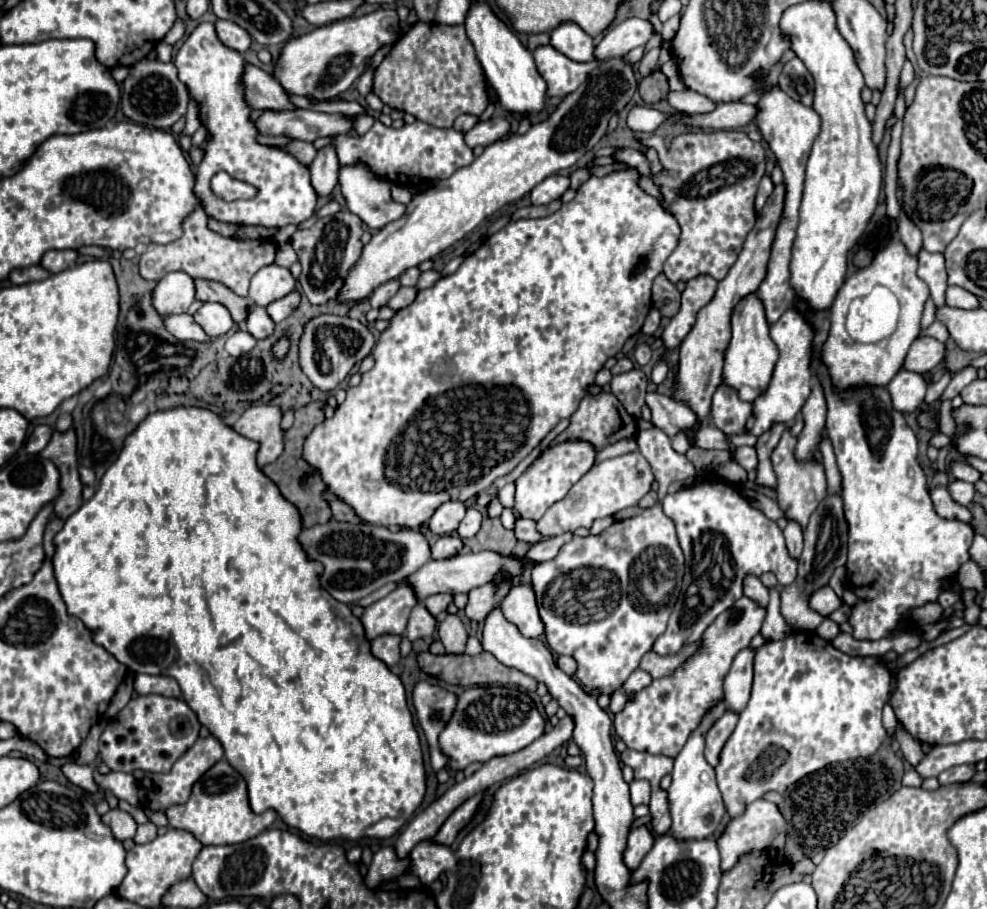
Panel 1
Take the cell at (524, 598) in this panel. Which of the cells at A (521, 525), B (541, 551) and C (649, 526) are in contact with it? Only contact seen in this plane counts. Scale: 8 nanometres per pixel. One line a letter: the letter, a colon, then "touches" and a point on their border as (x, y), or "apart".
A: apart
B: apart
C: touches (538, 608)

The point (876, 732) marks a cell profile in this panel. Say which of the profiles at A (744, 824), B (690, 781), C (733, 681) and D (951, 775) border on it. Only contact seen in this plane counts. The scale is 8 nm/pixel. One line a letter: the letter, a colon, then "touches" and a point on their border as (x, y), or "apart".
A: touches (743, 808)
B: touches (720, 792)
C: touches (751, 683)
D: apart

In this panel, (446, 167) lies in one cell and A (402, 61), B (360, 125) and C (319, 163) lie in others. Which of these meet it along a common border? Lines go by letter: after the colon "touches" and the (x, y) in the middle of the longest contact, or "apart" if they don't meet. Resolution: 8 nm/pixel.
A: touches (433, 125)
B: touches (367, 131)
C: touches (335, 150)

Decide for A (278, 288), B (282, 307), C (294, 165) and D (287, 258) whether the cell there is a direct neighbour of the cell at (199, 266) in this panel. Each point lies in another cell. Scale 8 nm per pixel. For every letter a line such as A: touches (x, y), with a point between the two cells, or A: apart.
A: touches (254, 274)
B: apart
C: touches (205, 211)
D: touches (275, 254)

